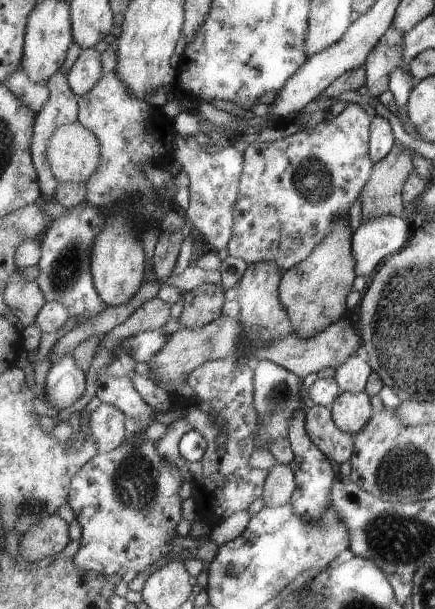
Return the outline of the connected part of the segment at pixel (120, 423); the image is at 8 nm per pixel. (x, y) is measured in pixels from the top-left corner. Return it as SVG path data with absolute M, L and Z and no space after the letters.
M101 403L90 415L91 434L99 444L99 452L107 453L116 450L120 445L130 442L130 436L124 428L128 418L117 406Z

